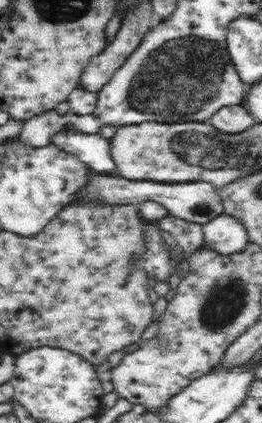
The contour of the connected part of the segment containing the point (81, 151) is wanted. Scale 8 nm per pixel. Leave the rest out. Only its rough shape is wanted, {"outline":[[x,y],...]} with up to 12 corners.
{"outline":[[57,131],[50,142],[95,173],[115,175],[110,139]]}

